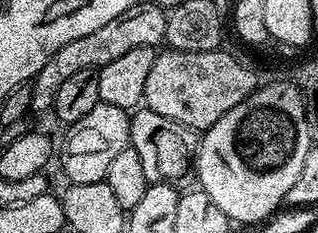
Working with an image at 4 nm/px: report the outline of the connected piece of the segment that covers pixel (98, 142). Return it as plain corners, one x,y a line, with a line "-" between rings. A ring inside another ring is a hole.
99,100
93,111
70,122
68,129
71,130
63,141
63,154
57,157
57,165
59,161
64,175
68,177
66,180
73,185
106,181
109,162
131,144
131,113
121,107
113,107
113,103

